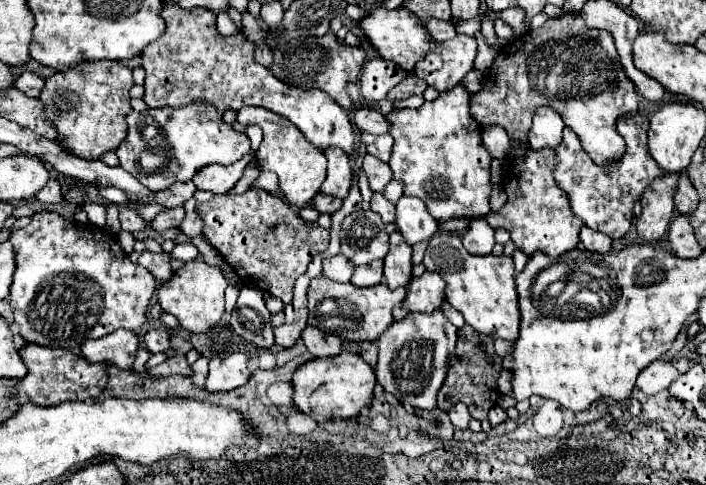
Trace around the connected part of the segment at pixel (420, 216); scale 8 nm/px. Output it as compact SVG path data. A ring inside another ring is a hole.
M403 195L397 201L397 229L409 245L431 239L439 231L439 223L429 215L425 203L417 197Z

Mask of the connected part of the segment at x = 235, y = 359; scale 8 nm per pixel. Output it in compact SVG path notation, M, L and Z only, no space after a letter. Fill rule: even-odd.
M231 353L223 359L219 357L211 359L205 389L207 391L231 391L231 389L241 387L251 377L247 361L249 359L245 353Z

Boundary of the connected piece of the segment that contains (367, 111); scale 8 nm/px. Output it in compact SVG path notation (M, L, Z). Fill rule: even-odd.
M361 107L353 113L353 123L365 131L365 133L373 133L373 135L383 135L383 133L389 133L391 131L391 123L387 119L387 115L379 113L377 109L371 109L371 107Z

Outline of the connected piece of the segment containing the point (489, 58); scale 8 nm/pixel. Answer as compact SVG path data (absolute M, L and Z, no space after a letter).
M477 33L477 43L479 43L479 53L477 53L477 59L475 59L475 67L477 71L487 71L491 65L493 65L493 59L495 59L495 51L483 41L483 37Z

